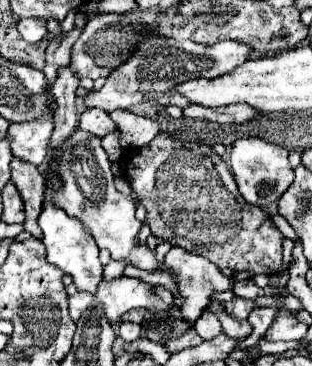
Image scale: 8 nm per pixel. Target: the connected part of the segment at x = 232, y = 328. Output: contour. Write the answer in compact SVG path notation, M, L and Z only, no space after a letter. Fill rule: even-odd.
M211 303L211 311L219 317L219 321L221 321L221 325L223 325L223 333L227 333L229 337L233 337L233 339L245 339L245 337L249 337L251 335L251 325L249 325L249 321L235 321L235 319L231 319L225 311L223 311L223 307L221 307L221 303Z

